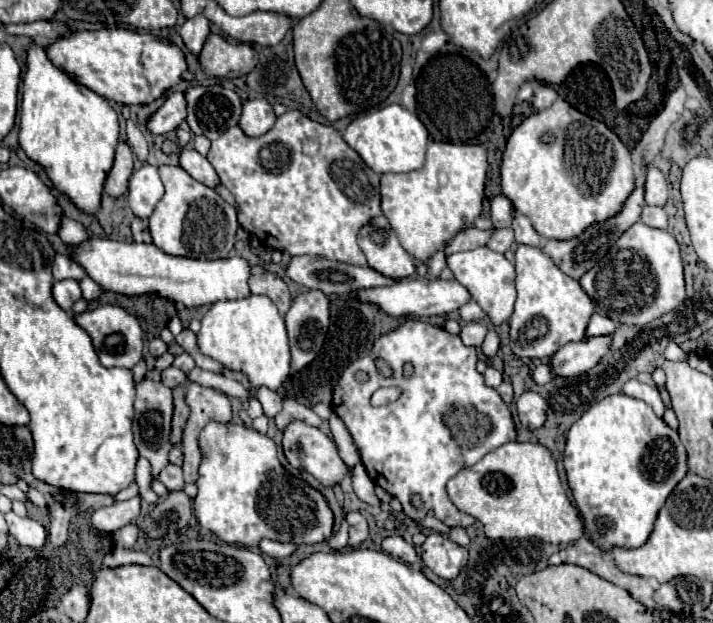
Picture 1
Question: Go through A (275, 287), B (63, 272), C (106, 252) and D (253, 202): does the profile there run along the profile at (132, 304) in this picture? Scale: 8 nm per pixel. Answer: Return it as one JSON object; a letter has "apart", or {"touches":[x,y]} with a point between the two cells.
{"A":"apart","B":"apart","C":{"touches":[128,294]},"D":"apart"}

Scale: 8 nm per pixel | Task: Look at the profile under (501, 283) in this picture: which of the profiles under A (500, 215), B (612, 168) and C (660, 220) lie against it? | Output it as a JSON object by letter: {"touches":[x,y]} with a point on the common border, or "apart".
{"A":"apart","B":"apart","C":"apart"}

